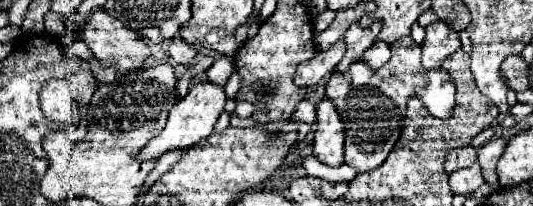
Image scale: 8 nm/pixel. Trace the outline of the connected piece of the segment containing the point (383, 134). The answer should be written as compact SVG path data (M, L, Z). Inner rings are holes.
M411 36L391 44L391 58L381 68L355 62L347 72L333 72L325 92L337 112L341 112L341 120L345 120L345 164L357 172L369 172L385 162L399 140L407 102L411 98L419 98L437 118L449 118L455 106L455 86L449 74L435 70L435 76L429 76L421 64L421 48Z

